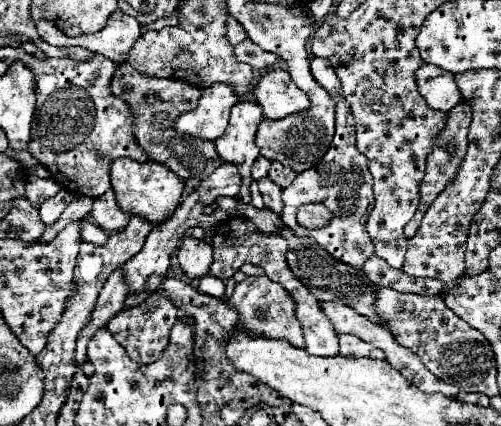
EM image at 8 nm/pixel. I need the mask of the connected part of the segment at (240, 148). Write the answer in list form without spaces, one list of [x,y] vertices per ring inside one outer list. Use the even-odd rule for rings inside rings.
[[[237,102],[231,108],[231,126],[227,128],[227,134],[215,140],[217,152],[225,162],[237,164],[239,172],[243,176],[243,188],[239,192],[239,198],[243,202],[251,202],[249,196],[249,184],[251,184],[251,164],[259,156],[259,148],[255,144],[257,128],[263,120],[263,108],[259,108],[257,102]]]

